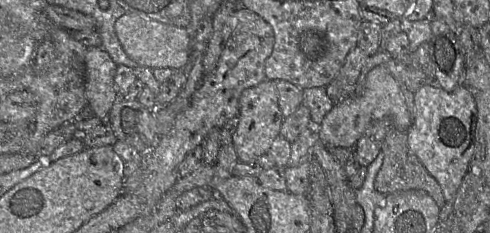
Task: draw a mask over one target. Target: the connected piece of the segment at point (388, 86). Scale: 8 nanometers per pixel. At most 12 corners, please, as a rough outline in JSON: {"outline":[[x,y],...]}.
{"outline":[[383,64],[361,93],[334,104],[317,126],[329,146],[354,149],[373,120],[407,131],[401,89]]}

